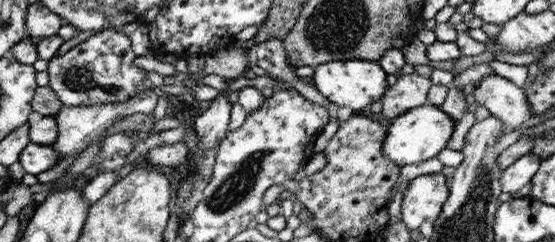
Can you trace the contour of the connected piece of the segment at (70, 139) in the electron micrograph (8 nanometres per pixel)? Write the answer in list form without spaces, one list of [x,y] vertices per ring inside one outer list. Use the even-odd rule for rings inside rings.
[[[153,91],[143,92],[140,96],[131,98],[129,102],[93,104],[81,106],[65,106],[63,105],[59,112],[55,115],[58,124],[57,140],[53,142],[55,151],[59,153],[59,157],[71,156],[73,153],[80,153],[85,150],[91,141],[97,138],[97,134],[111,128],[113,124],[117,124],[119,120],[123,120],[125,116],[143,112],[149,114],[158,104],[158,96]]]

